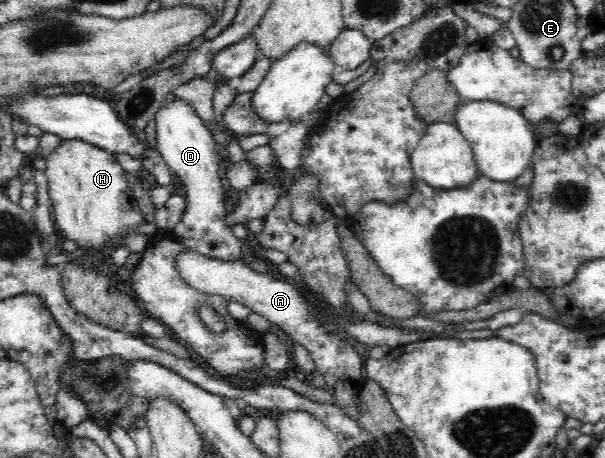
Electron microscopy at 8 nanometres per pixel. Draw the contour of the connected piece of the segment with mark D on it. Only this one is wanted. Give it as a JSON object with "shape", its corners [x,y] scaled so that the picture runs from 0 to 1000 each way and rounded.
{"shape":[[[281,201],[263,227],[253,262],[260,290],[258,328],[266,336],[288,389],[304,406],[306,461],[301,476],[288,491],[284,509],[306,526],[314,546],[337,559],[374,572],[398,566],[400,546],[408,533],[374,493],[370,421],[375,408],[367,380],[369,345],[350,293],[321,236]]]}

